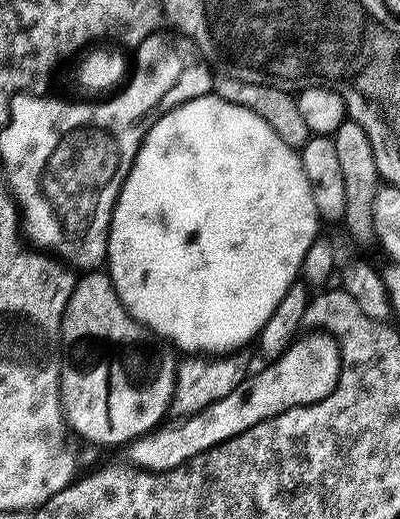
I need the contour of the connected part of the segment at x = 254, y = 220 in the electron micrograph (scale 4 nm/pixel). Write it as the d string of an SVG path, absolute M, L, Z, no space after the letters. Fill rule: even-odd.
M208 96L194 98L185 104L175 107L168 114L162 114L151 130L143 138L142 144L131 166L115 210L111 214L111 230L107 233L106 265L119 299L125 308L142 326L146 326L153 334L166 340L172 347L183 352L202 352L207 356L223 356L228 352L238 351L247 341L258 339L260 330L273 316L277 304L289 292L289 288L300 277L303 269L305 252L320 237L321 219L313 204L313 196L309 188L309 180L303 171L303 159L297 153L296 147L285 144L261 116L253 116L249 108L241 108L237 104L229 104L225 100Z

